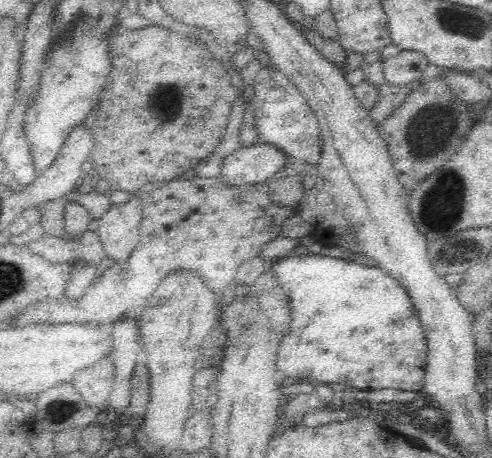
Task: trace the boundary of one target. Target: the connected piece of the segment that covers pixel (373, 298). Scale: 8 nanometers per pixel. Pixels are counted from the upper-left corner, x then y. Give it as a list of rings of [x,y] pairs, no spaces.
[[[310,254],[285,257],[266,272],[272,273],[284,293],[290,298],[291,326],[282,338],[275,366],[280,376],[308,376],[320,382],[344,384],[358,390],[400,388],[417,392],[427,405],[434,405],[432,398],[419,392],[425,382],[427,342],[414,305],[404,287],[379,267],[358,266],[341,256]]]

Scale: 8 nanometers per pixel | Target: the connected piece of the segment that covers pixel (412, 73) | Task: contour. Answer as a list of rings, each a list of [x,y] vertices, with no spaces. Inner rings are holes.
[[[410,49],[401,50],[383,63],[384,83],[394,86],[407,85],[420,78],[428,64],[428,58],[424,54]]]

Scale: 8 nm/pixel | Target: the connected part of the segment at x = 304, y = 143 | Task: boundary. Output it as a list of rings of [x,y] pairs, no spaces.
[[[271,65],[264,67],[255,76],[253,91],[255,96],[251,102],[258,133],[256,143],[266,143],[280,149],[291,162],[318,164],[321,157],[320,125],[312,107],[298,87]]]

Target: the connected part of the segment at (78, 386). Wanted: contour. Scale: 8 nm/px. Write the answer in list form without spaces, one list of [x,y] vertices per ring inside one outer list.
[[[104,358],[99,360],[98,364],[76,372],[72,378],[72,385],[82,395],[86,404],[92,408],[102,409],[108,405],[114,376],[114,363],[110,358]]]

